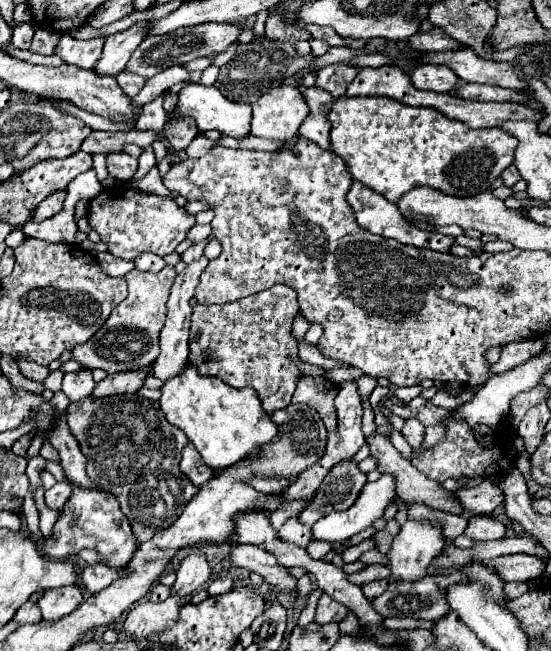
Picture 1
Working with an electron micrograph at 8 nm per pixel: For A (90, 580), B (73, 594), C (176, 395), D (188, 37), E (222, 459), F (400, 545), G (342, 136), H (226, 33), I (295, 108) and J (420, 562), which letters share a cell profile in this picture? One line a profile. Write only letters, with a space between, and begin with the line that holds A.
A
B
C E
D H
F J
G
I

